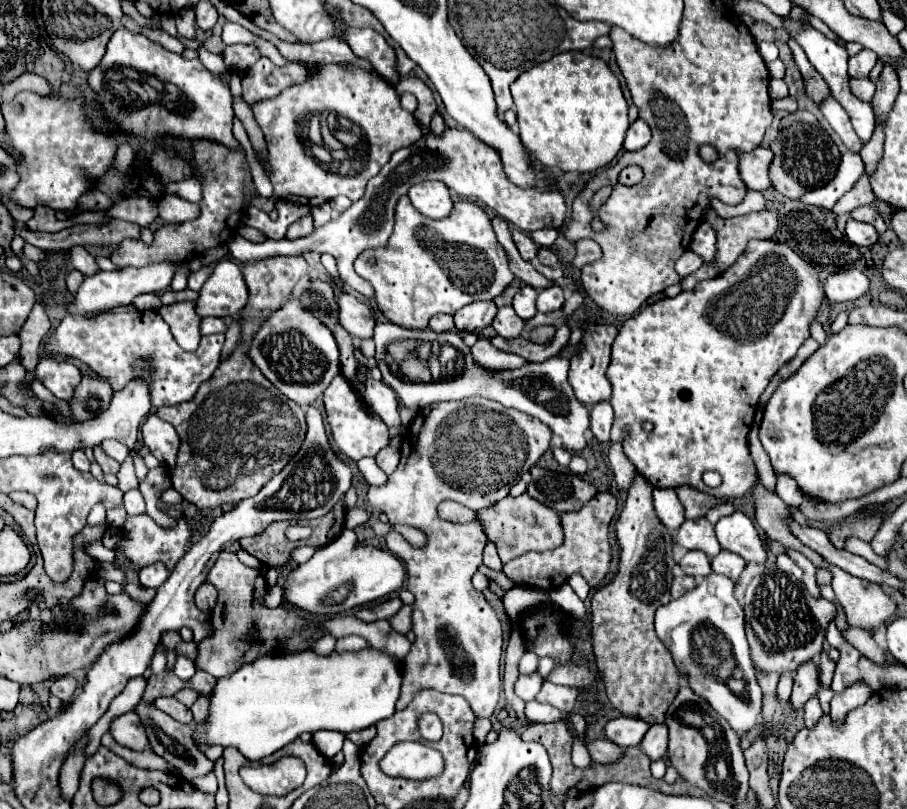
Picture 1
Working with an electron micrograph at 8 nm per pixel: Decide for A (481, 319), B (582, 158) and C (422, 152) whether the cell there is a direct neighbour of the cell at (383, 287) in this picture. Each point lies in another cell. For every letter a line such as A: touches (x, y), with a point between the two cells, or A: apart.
A: touches (472, 303)
B: apart
C: touches (377, 249)

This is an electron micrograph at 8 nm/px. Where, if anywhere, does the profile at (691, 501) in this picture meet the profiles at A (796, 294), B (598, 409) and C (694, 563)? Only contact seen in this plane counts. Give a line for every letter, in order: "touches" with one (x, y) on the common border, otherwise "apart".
A: touches (696, 489)
B: apart
C: apart

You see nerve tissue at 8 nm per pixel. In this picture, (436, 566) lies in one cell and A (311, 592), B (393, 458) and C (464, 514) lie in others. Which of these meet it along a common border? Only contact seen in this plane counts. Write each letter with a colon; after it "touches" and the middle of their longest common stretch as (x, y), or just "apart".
A: touches (400, 560)
B: touches (397, 464)
C: touches (459, 503)

